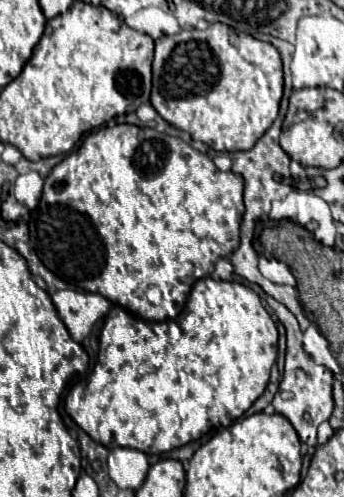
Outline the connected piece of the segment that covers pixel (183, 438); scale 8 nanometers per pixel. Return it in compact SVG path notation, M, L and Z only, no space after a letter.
M205 276L195 282L183 314L179 314L171 322L147 322L147 320L141 320L139 316L127 312L125 308L113 306L107 314L105 326L99 336L97 364L95 364L91 376L85 380L85 384L71 388L71 392L65 398L65 410L95 442L103 444L109 450L121 446L121 448L135 448L145 454L163 454L173 448L195 442L209 432L223 430L223 428L231 426L237 418L241 418L253 406L253 402L265 392L267 382L269 382L269 372L271 372L271 366L275 364L275 358L277 358L277 326L275 326L273 318L269 316L269 312L261 306L259 296L251 288L247 288L239 282L223 282L223 280L213 280L213 278Z

